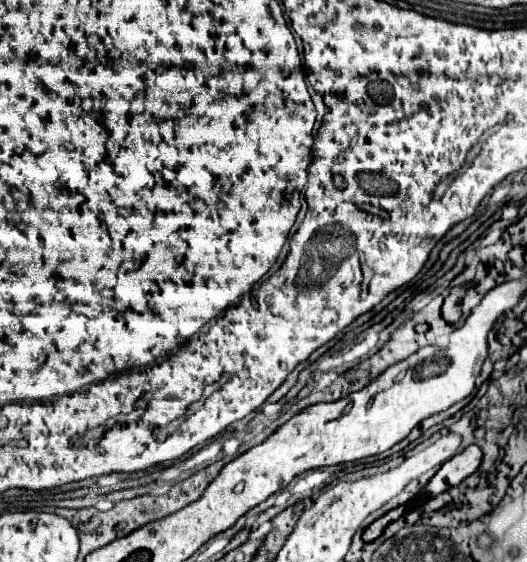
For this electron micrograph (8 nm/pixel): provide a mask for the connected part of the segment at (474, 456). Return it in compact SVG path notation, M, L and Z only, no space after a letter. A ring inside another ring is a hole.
M468 445L464 451L460 451L452 459L448 459L438 469L438 473L428 481L426 489L432 495L440 495L440 493L448 491L450 487L458 485L462 479L466 479L468 475L472 475L478 469L480 461L482 461L480 447L478 445Z

